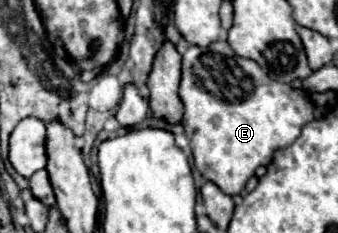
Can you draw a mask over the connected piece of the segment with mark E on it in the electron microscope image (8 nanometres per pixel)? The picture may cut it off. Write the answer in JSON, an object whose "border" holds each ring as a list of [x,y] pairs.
{"border":[[[218,40],[208,48],[190,46],[182,56],[182,82],[179,85],[180,100],[184,104],[182,126],[190,140],[194,164],[200,174],[214,182],[226,194],[240,194],[246,182],[254,176],[258,166],[268,166],[274,152],[290,146],[302,132],[302,126],[314,118],[314,104],[306,90],[292,90],[288,84],[270,80],[260,84],[252,80],[242,68],[242,58],[228,46],[228,42]]]}

